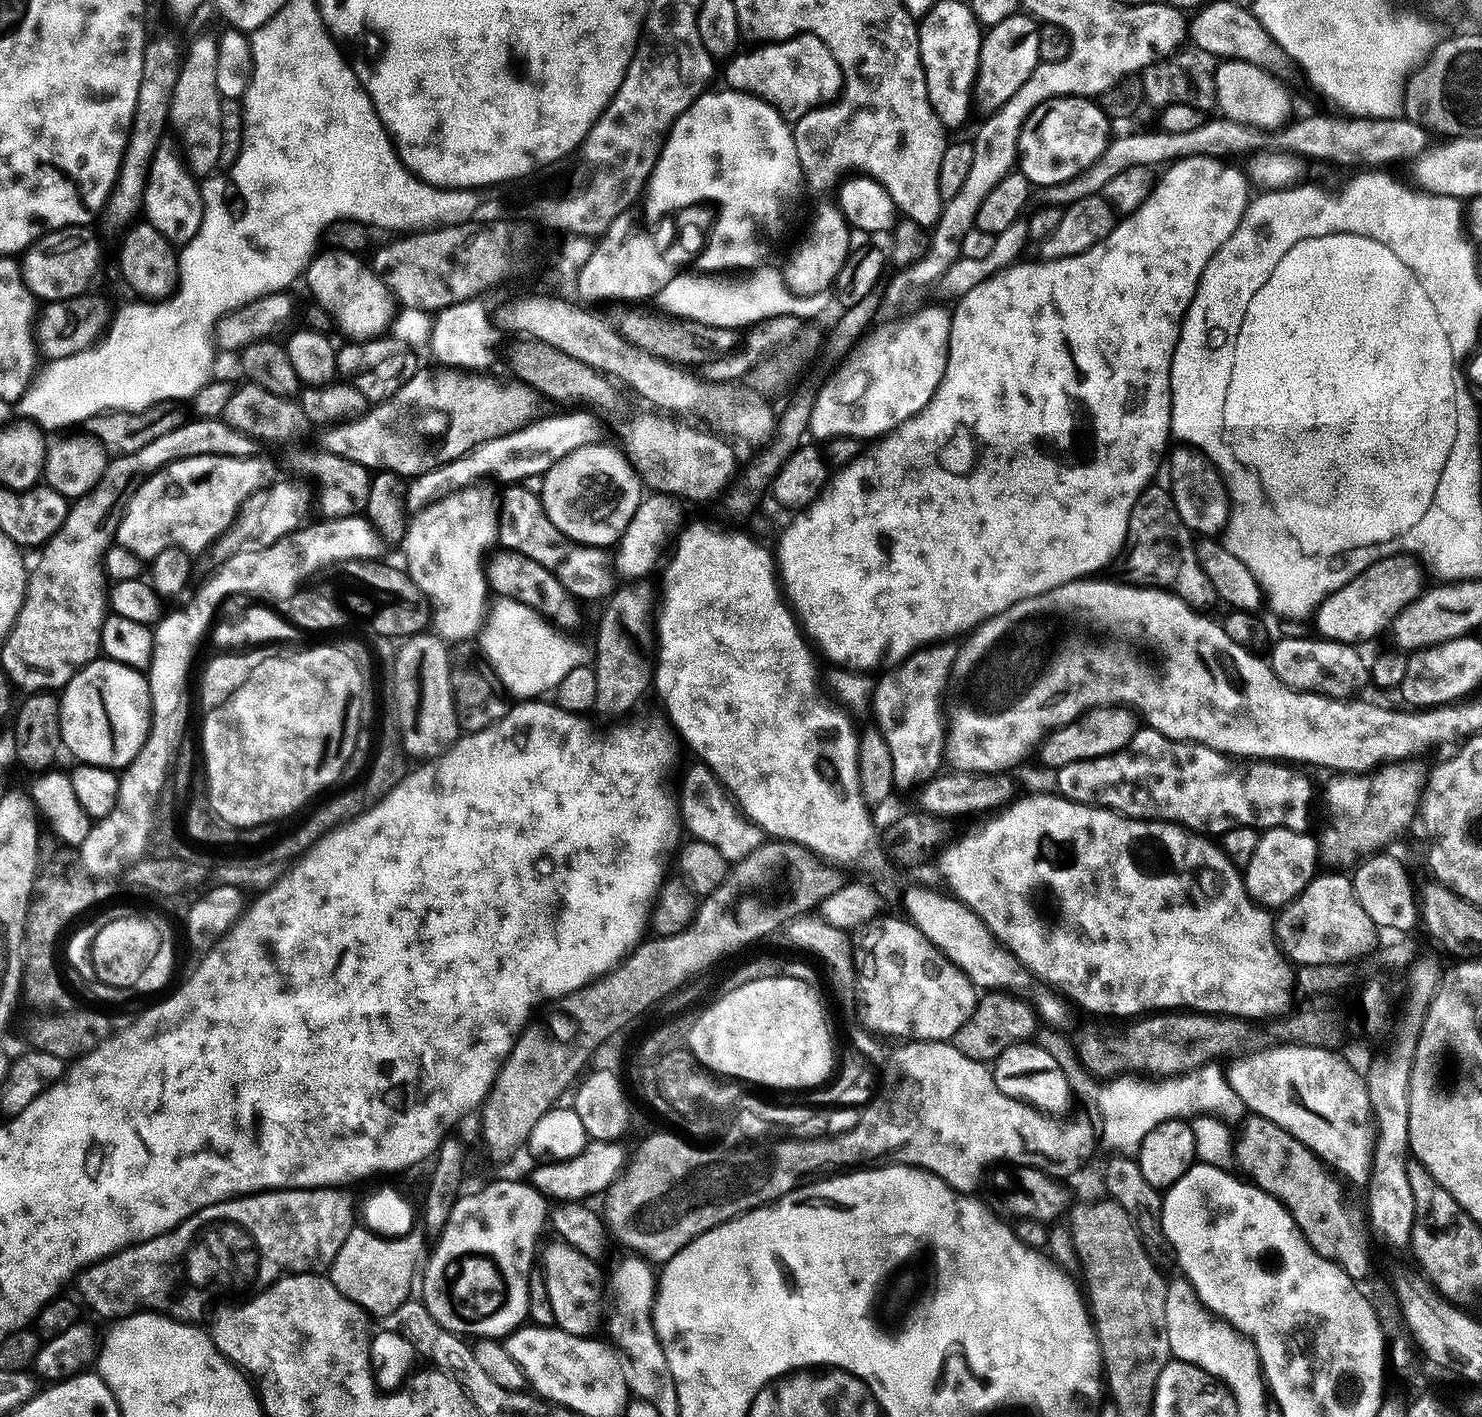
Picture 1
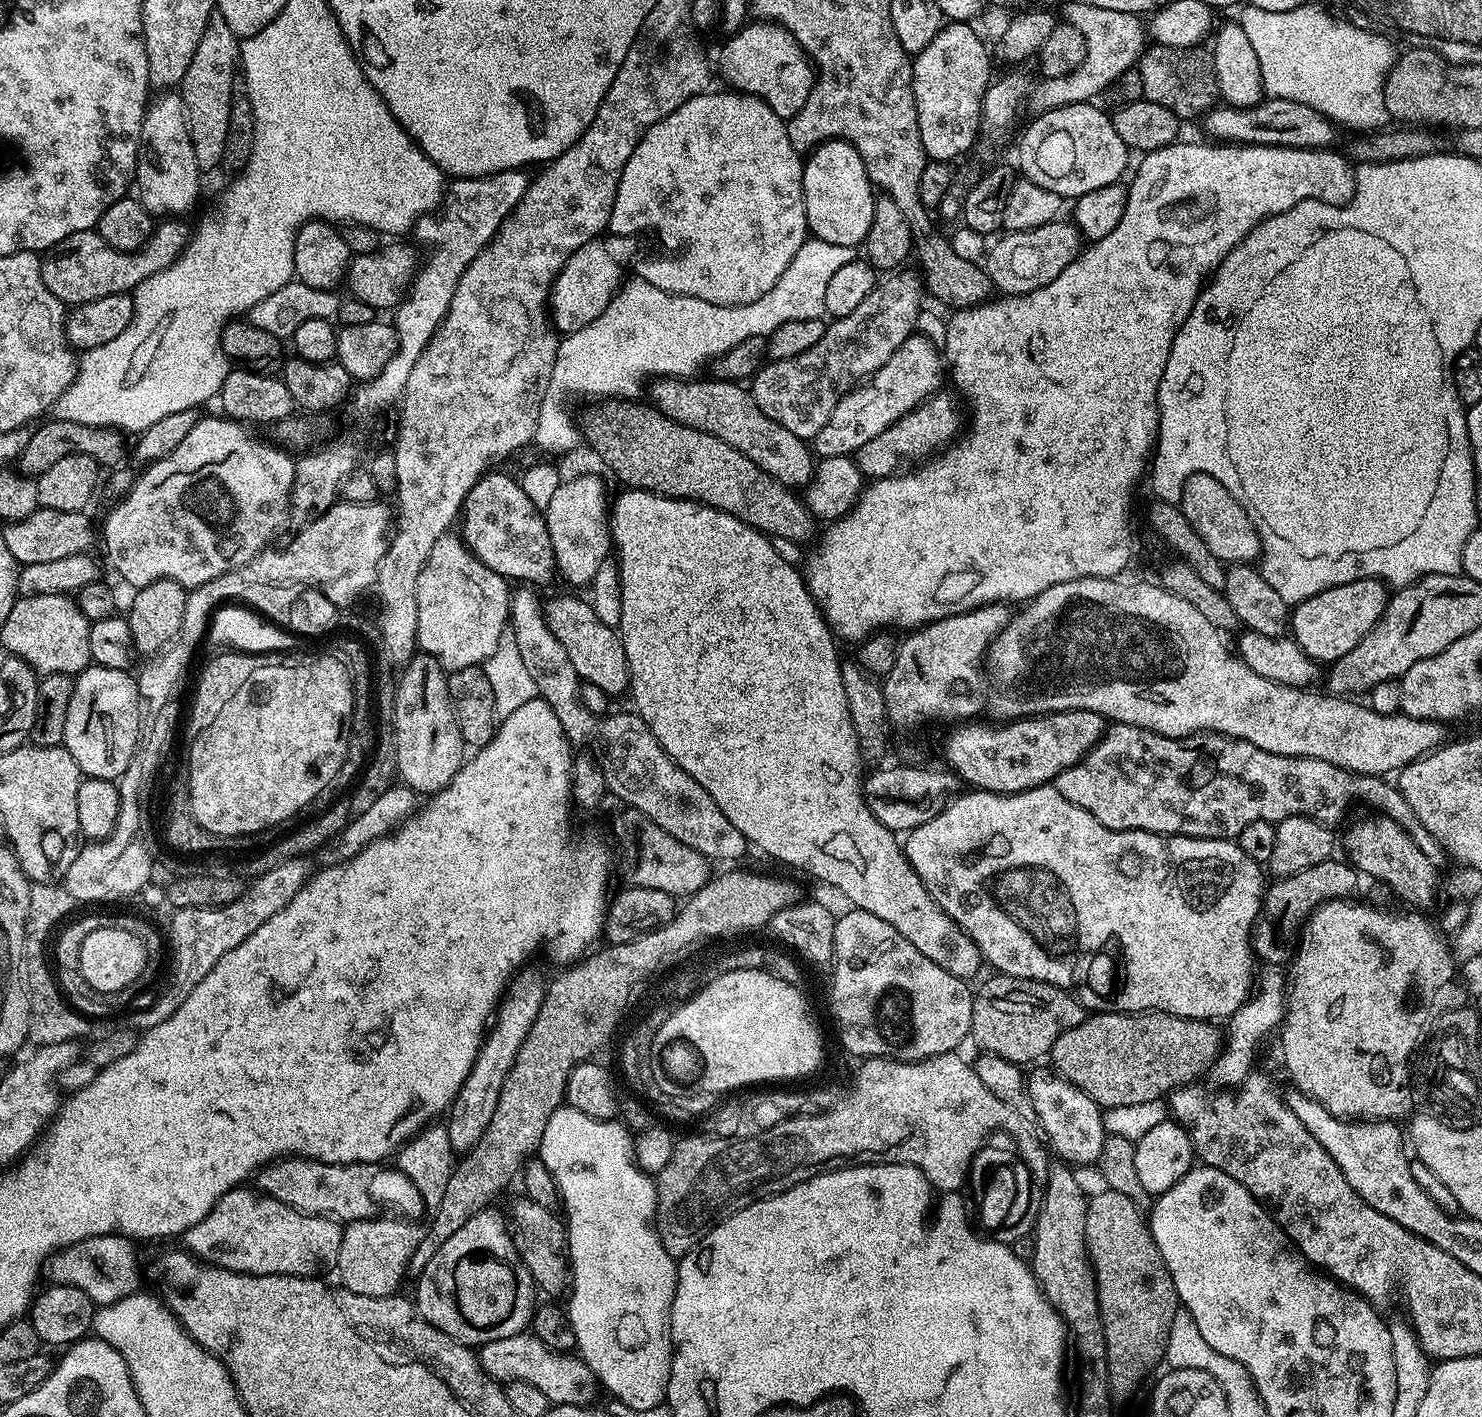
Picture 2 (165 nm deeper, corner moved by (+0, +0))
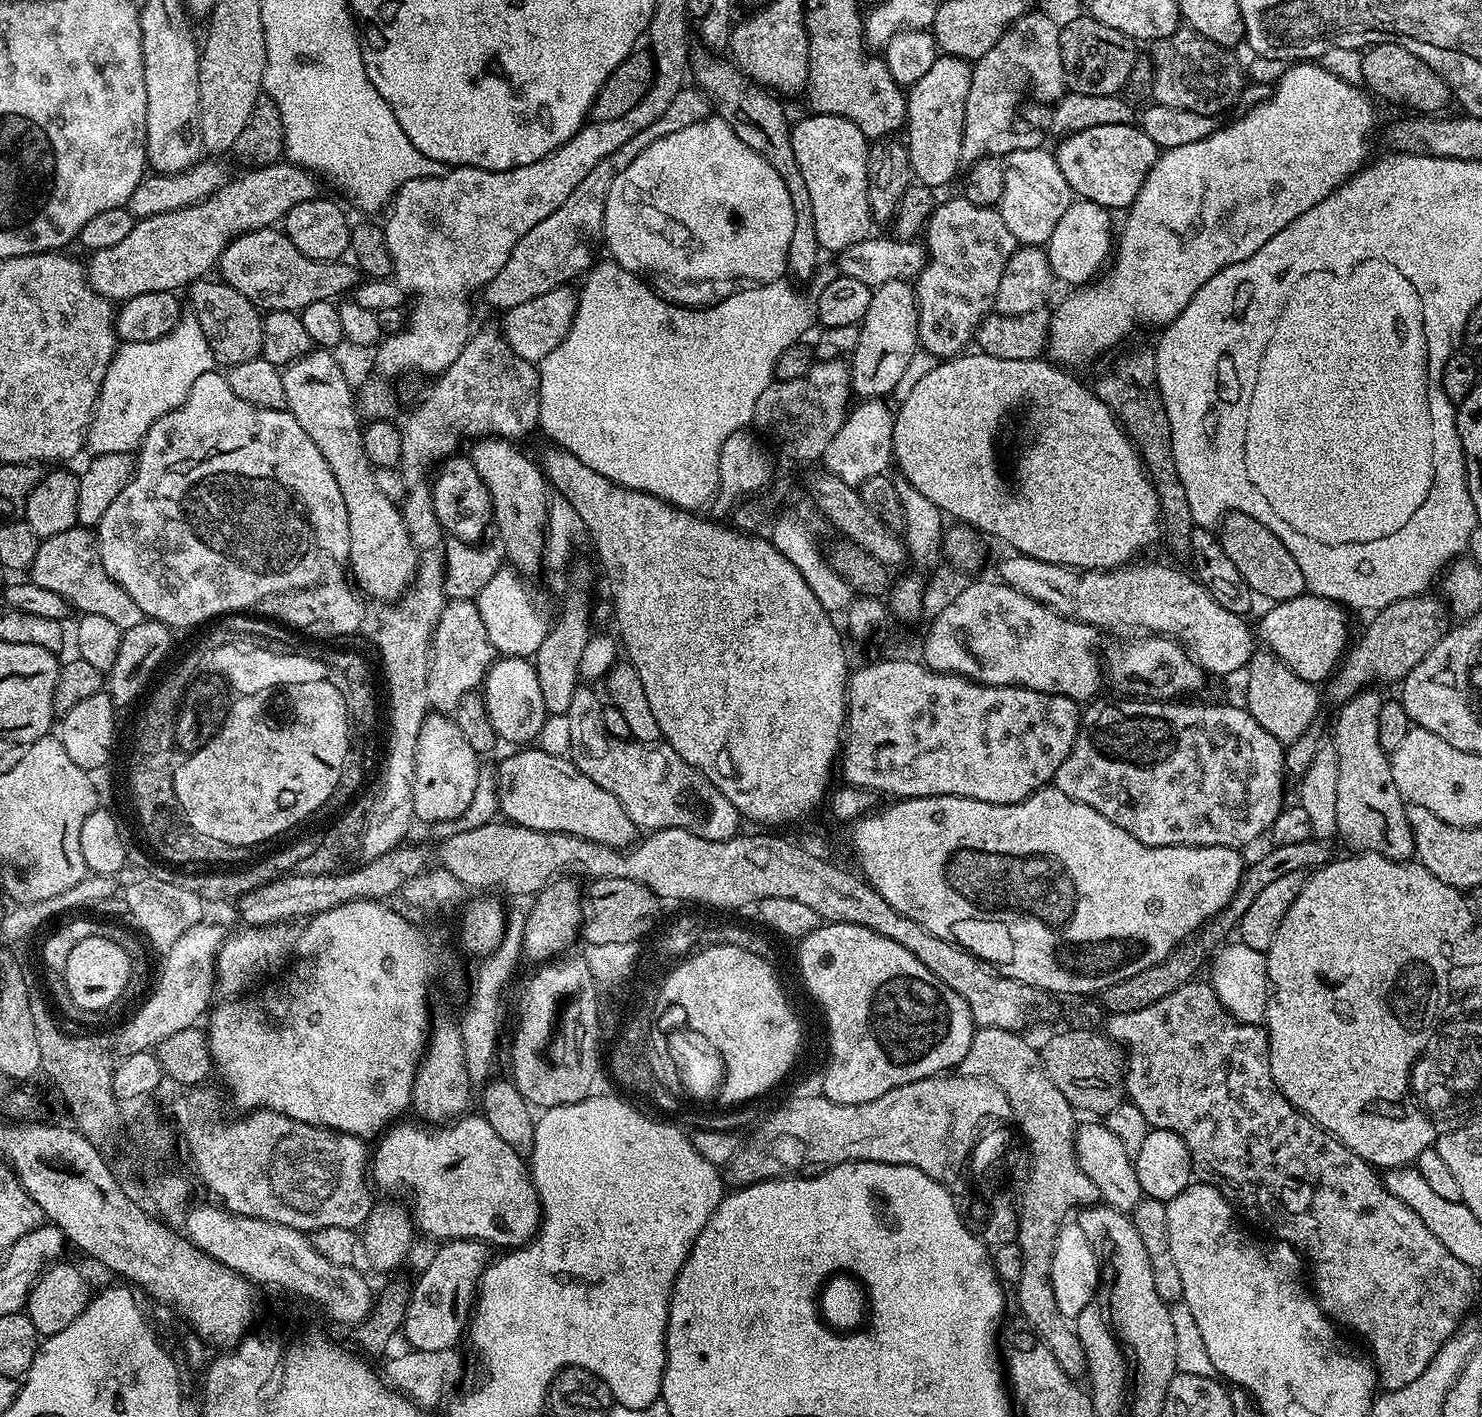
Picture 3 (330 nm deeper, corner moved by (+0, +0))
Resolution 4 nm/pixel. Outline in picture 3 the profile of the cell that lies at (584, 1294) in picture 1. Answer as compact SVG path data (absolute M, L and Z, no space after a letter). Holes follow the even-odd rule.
M465 1114L451 1122L445 1123L443 1126L429 1126L424 1122L415 1122L416 1124L404 1124L405 1122L396 1122L391 1125L375 1141L374 1151L370 1156L370 1180L377 1189L385 1188L386 1191L392 1192L397 1188L400 1192L412 1192L412 1212L411 1219L414 1221L415 1227L425 1232L427 1239L432 1242L449 1242L451 1240L478 1240L482 1244L495 1246L497 1244L500 1250L511 1250L521 1248L523 1244L528 1244L536 1237L536 1233L540 1230L542 1223L542 1213L540 1211L540 1195L536 1193L536 1183L532 1180L532 1173L529 1165L526 1163L525 1157L514 1154L514 1150L510 1150L510 1146L506 1146L506 1142L502 1142L502 1138L498 1138L498 1134L494 1134L494 1126L490 1126L490 1122L486 1122L483 1115Z

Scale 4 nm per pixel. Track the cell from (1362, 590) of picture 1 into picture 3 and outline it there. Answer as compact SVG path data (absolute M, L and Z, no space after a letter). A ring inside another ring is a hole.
M1311 594L1276 602L1269 608L1272 609L1260 620L1263 647L1278 657L1298 678L1315 685L1319 685L1320 680L1327 681L1341 663L1342 653L1349 643L1349 613L1334 600Z

